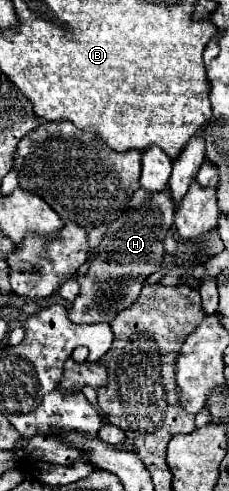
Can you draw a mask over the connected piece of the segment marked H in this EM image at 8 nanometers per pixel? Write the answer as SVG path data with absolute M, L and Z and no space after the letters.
M137 189L131 197L131 207L123 217L109 225L99 225L89 231L89 257L79 267L81 293L69 309L69 317L75 323L109 323L117 313L131 307L147 277L159 271L163 263L163 241L173 225L175 207L169 193L153 195Z

